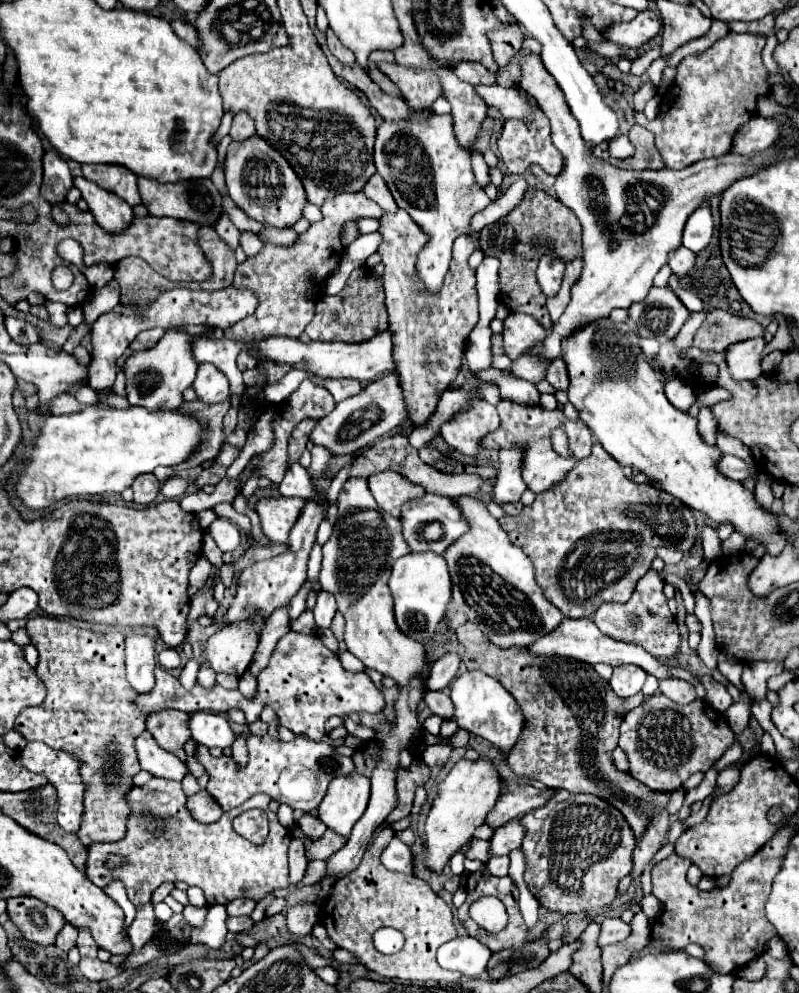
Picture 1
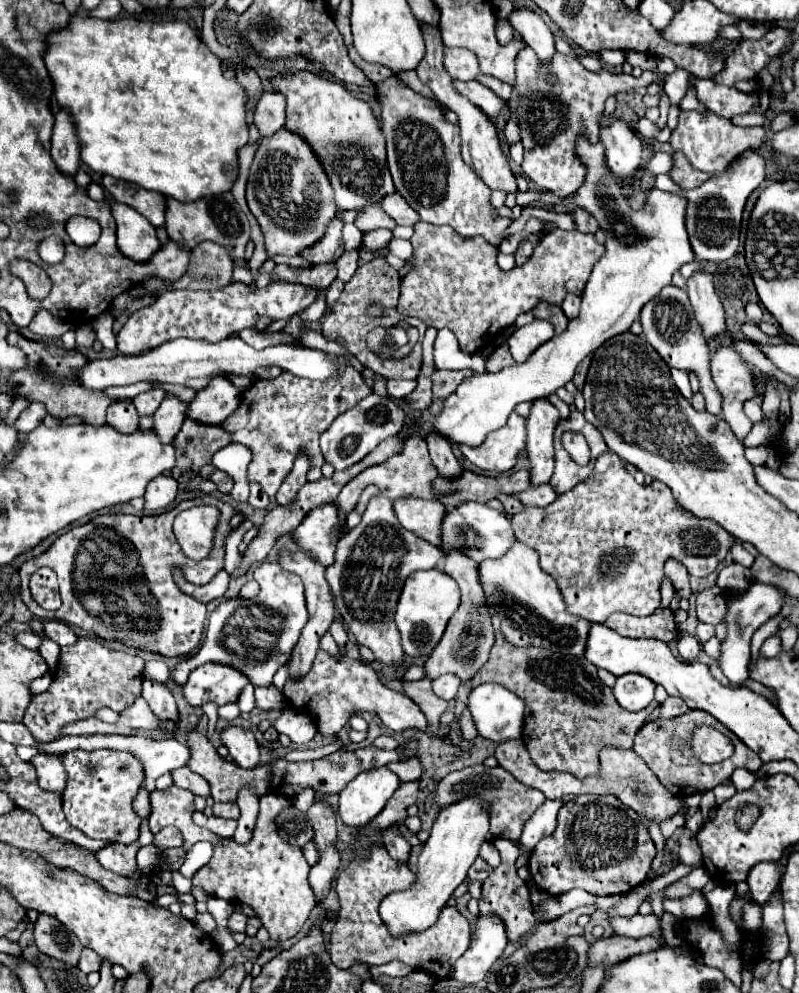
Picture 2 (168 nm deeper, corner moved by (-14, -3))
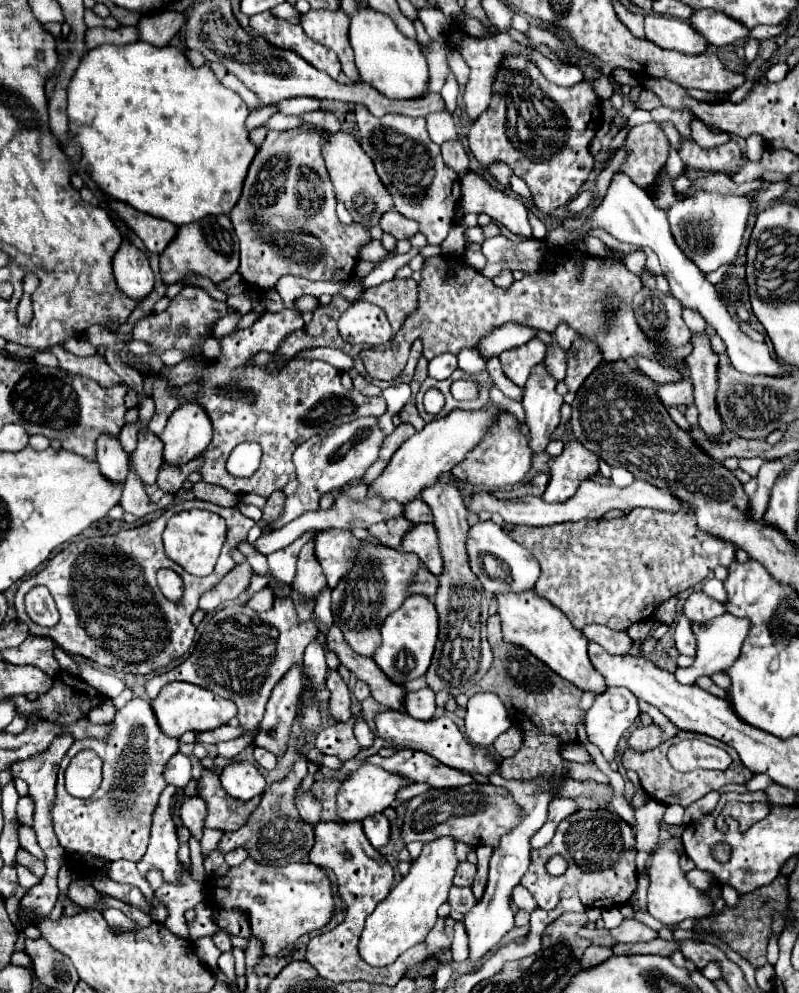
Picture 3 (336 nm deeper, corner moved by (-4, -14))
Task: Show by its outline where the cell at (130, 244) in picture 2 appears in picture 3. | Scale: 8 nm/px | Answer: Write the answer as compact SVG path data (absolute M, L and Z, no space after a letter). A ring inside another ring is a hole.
M124 242L112 264L116 284L122 294L136 302L142 302L146 296L150 296L154 288L154 274L144 252L140 252L134 244Z

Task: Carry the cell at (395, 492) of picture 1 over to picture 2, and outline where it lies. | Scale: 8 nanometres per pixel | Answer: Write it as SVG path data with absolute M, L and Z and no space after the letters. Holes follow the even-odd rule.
M408 495L400 501L394 501L394 511L404 529L440 547L440 521L446 509L438 499L428 501Z

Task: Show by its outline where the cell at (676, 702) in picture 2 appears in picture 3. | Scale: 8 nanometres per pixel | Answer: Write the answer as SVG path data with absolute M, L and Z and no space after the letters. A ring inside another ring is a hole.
M656 724L640 726L626 740L626 748L634 750L634 752L648 752L648 750L656 748L660 742L664 742L666 738L668 736L664 734L664 730L660 726L656 726Z

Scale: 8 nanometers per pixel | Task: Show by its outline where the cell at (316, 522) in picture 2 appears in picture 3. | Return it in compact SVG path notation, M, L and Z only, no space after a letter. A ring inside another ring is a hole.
M322 530L314 536L314 542L316 542L316 558L324 568L328 586L336 588L338 582L352 572L360 540L356 540L352 532Z

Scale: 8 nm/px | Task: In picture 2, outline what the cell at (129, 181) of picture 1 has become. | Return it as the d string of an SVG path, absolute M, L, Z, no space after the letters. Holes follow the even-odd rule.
M104 175L102 179L104 189L110 193L112 199L130 205L138 213L142 213L152 225L160 227L164 225L164 209L166 209L166 197L162 193L154 193L148 189L142 189L140 185L120 181L116 177Z

